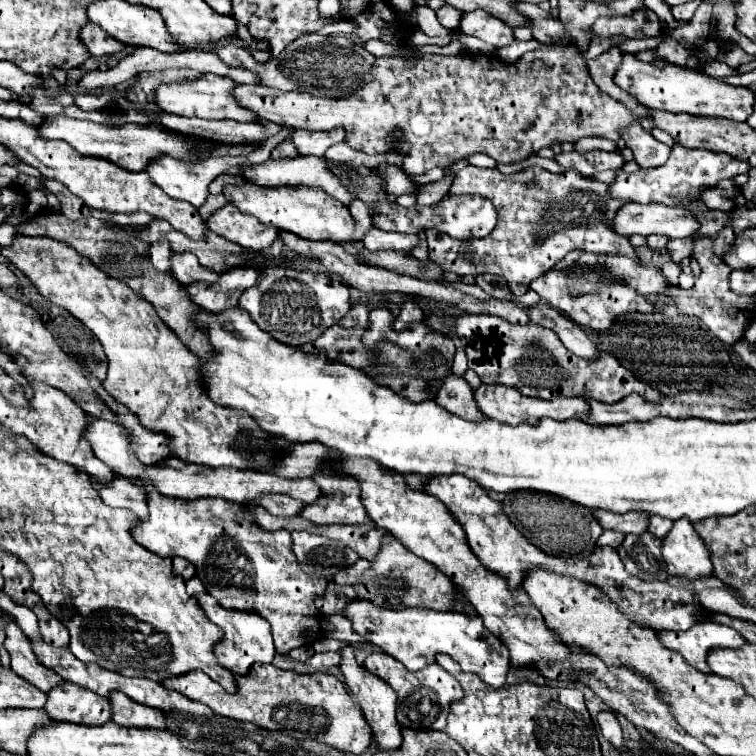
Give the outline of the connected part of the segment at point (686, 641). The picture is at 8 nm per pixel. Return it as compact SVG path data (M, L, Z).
M696 623L690 627L690 631L680 631L670 637L670 649L678 651L692 667L712 673L706 665L706 655L714 647L740 647L744 639L738 635L738 631L716 625L716 623Z

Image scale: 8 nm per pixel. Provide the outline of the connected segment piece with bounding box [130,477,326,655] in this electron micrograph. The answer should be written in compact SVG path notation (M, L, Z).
M132 477L130 483L144 489L146 501L148 501L148 511L150 511L148 519L140 521L140 525L134 529L136 543L140 543L142 547L146 547L148 551L154 551L158 555L166 555L166 557L180 555L180 557L188 559L192 565L196 565L198 577L204 583L208 583L208 593L212 597L216 597L216 601L222 607L252 611L252 613L262 615L272 627L272 635L274 635L278 653L286 655L290 649L302 647L302 645L314 641L316 633L320 631L320 627L318 627L320 615L318 615L316 607L314 609L310 609L310 607L312 607L312 601L326 591L326 579L322 579L322 585L314 585L314 579L298 569L298 561L294 559L294 553L290 551L292 537L288 531L264 531L262 527L256 525L252 513L240 503L232 503L232 501L218 499L218 497L200 497L194 501L168 497L168 495L158 493L158 489L152 483L148 483L140 477Z

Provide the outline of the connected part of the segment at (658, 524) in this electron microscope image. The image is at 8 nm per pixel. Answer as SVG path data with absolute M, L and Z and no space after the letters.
M650 515L650 525L648 525L648 531L652 533L652 535L656 535L656 537L664 537L666 535L666 531L670 531L670 527L672 527L672 521L670 519L662 519L660 515Z

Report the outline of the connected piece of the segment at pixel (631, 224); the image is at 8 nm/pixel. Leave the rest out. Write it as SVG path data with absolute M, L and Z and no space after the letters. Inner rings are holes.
M626 203L618 209L612 219L612 229L618 235L666 235L666 237L686 237L692 235L698 225L680 207L666 207L658 203L638 205Z

